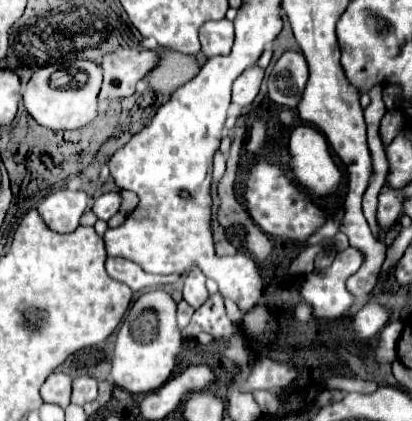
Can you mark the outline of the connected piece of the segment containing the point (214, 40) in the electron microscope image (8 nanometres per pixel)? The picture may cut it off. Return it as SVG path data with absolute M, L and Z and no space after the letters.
M226 18L202 24L198 34L200 34L202 54L206 58L226 56L232 50L232 44L234 44L234 26Z

